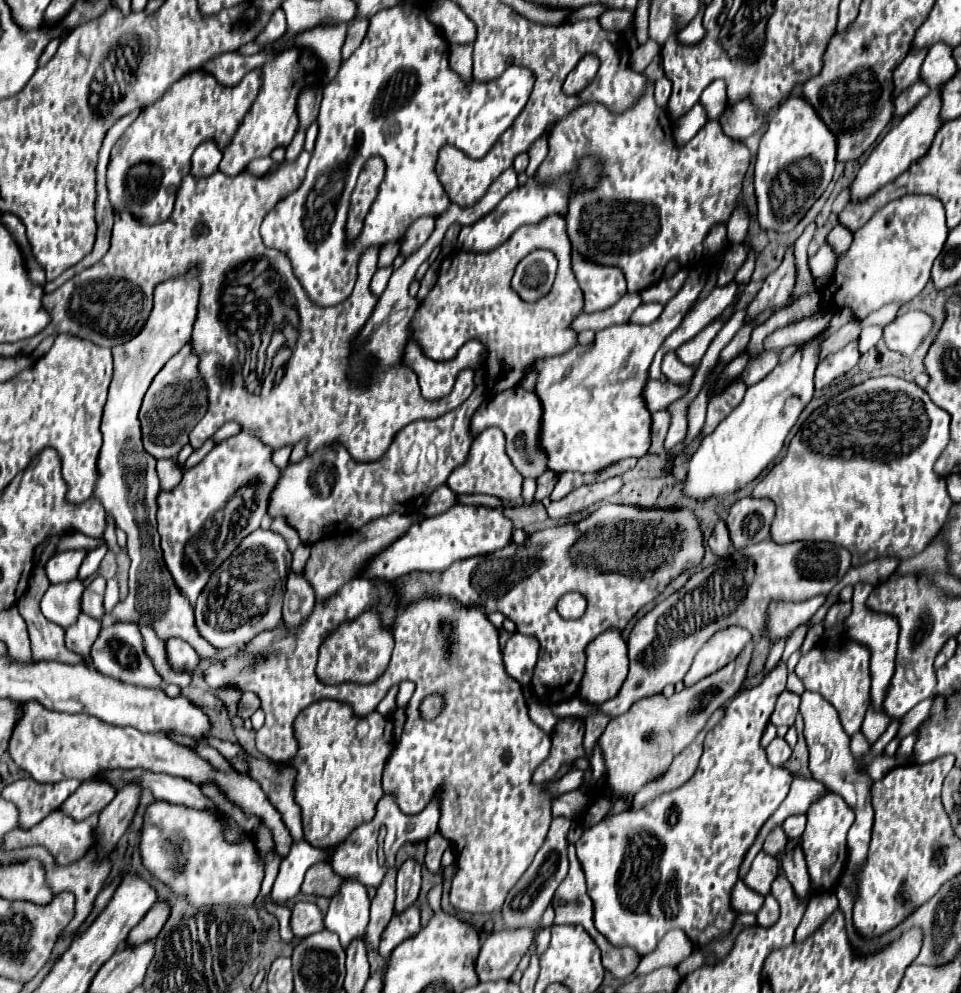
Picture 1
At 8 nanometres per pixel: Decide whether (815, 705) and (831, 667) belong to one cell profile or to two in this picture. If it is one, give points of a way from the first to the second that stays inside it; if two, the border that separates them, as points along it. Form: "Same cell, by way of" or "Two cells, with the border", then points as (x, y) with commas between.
Two cells, with the border (806, 689), (811, 692), (818, 692), (829, 704), (835, 707), (843, 725), (843, 730), (850, 737)

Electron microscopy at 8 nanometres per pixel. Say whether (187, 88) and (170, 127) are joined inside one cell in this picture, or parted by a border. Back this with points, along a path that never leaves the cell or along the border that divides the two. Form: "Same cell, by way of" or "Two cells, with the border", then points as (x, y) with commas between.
Same cell, by way of (183, 111)

